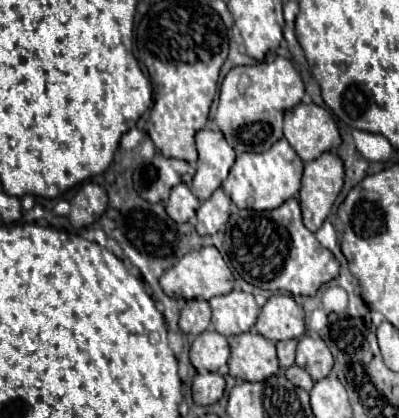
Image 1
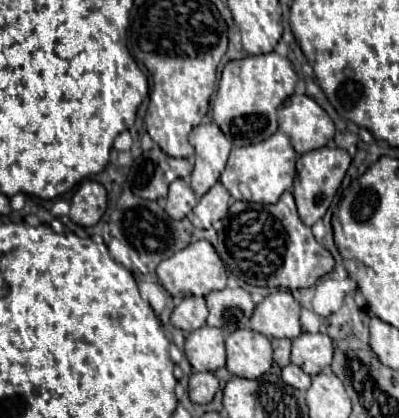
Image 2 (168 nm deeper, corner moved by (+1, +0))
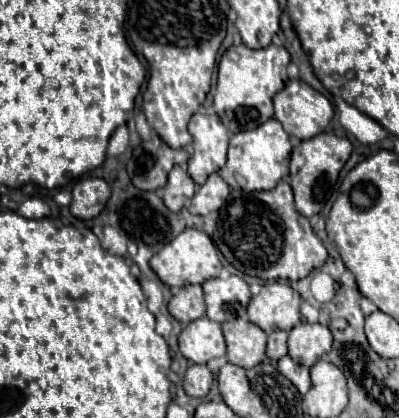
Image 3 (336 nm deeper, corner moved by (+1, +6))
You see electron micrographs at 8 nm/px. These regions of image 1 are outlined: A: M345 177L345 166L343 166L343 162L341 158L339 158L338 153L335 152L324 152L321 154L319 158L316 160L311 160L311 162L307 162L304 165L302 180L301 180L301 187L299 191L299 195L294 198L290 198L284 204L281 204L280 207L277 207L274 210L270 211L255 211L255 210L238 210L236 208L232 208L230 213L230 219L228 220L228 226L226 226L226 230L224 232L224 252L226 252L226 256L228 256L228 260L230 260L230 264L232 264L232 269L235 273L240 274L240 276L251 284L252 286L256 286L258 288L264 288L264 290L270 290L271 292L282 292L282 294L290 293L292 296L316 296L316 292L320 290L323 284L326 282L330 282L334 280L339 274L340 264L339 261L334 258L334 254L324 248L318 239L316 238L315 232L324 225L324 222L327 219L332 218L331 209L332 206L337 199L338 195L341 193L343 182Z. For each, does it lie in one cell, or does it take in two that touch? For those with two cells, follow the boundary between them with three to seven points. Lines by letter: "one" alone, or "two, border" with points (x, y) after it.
A: two, border (297, 197), (302, 222), (314, 233)

